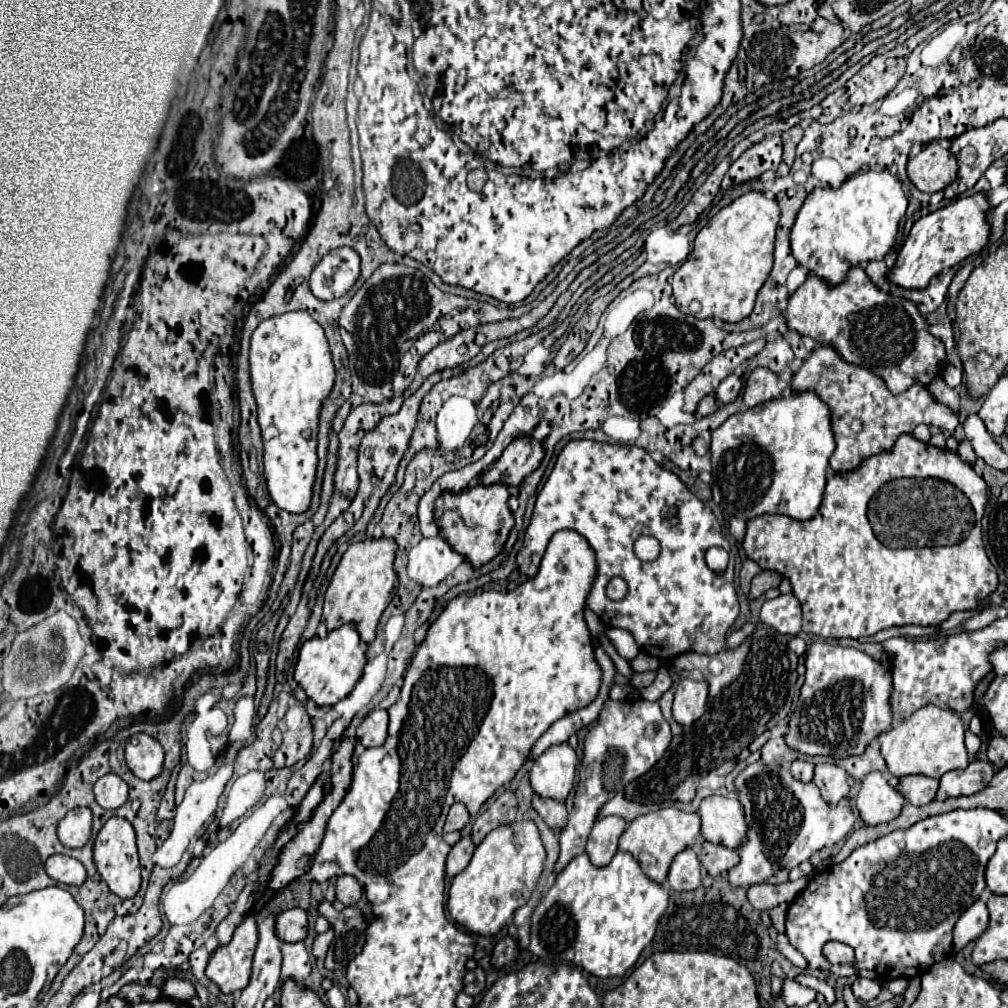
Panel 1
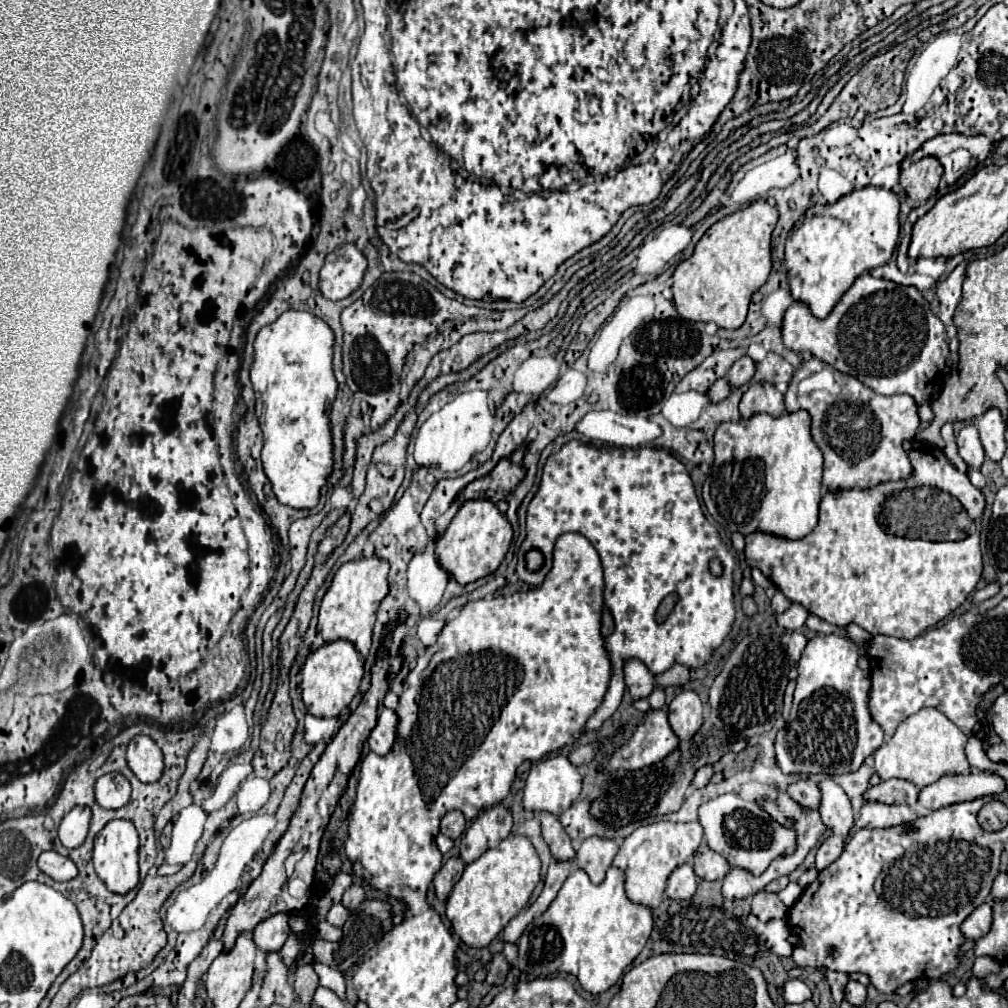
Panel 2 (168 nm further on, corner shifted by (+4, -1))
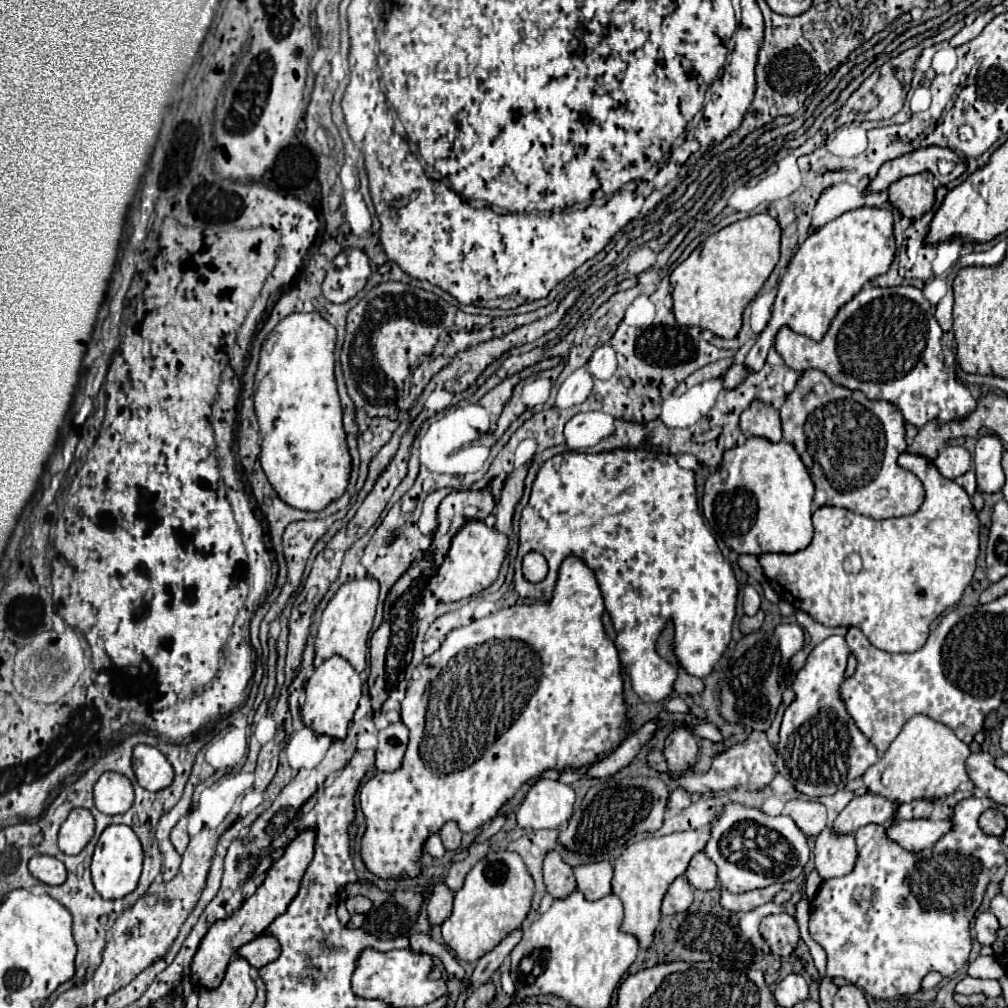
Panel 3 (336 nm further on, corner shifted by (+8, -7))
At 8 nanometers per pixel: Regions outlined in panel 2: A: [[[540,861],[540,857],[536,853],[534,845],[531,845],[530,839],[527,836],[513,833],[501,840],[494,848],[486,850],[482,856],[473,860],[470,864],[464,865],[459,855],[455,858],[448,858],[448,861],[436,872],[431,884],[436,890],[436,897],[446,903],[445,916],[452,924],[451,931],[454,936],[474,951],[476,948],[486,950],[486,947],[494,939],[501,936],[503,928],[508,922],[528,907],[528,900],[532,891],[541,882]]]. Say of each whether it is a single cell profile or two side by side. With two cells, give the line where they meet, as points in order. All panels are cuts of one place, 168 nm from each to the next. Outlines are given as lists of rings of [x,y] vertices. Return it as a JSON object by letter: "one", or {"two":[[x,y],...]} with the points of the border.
{"A":{"two":[[465,865],[454,883],[446,900]]}}

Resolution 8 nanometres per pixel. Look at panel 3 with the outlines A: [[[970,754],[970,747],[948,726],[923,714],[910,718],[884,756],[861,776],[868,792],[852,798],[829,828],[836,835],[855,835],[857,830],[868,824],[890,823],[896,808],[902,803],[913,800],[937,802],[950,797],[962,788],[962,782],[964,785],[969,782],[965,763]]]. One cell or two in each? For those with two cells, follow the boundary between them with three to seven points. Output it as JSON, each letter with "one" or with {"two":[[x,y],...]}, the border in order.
{"A":{"two":[[868,792],[881,795],[897,805]]}}

